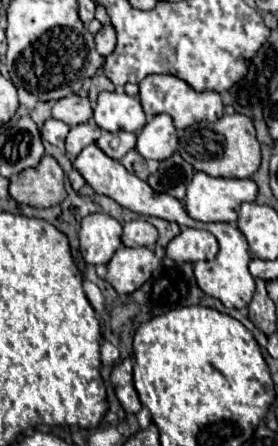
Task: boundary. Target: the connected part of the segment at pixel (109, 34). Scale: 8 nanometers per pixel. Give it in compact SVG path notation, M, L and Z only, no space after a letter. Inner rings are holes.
M102 27L102 31L96 35L96 49L102 57L108 57L116 47L116 33L114 27Z

